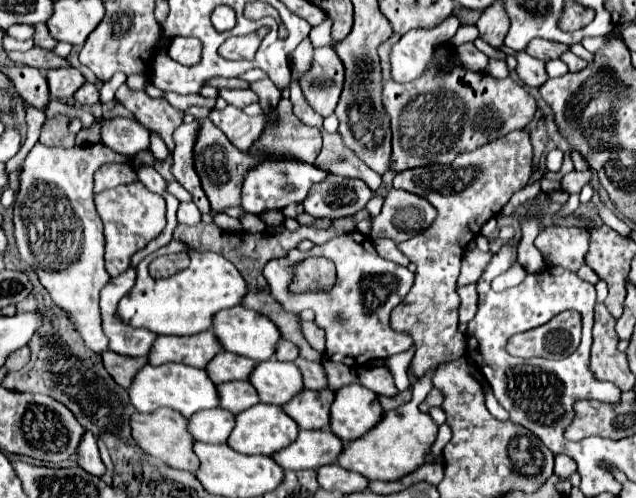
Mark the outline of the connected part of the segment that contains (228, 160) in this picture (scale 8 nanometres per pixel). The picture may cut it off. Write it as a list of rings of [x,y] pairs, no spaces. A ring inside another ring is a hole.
[[[199,119],[199,131],[197,131],[197,143],[193,147],[193,159],[195,159],[195,171],[201,179],[201,185],[211,203],[211,209],[215,213],[223,213],[227,207],[239,207],[243,175],[255,165],[257,159],[251,153],[237,151],[237,147],[233,147],[229,143],[229,139],[209,119]]]

